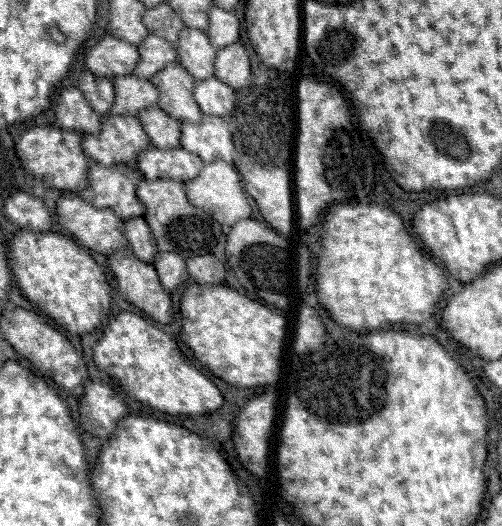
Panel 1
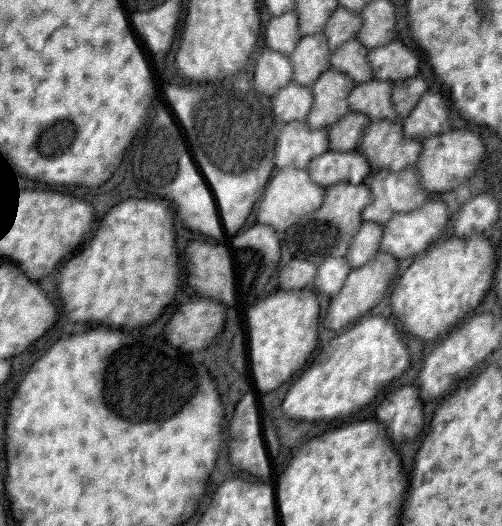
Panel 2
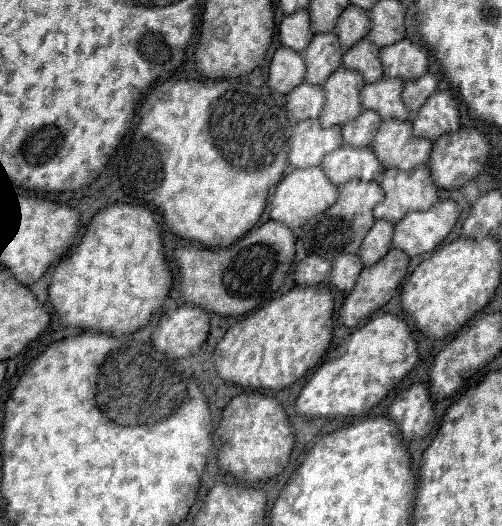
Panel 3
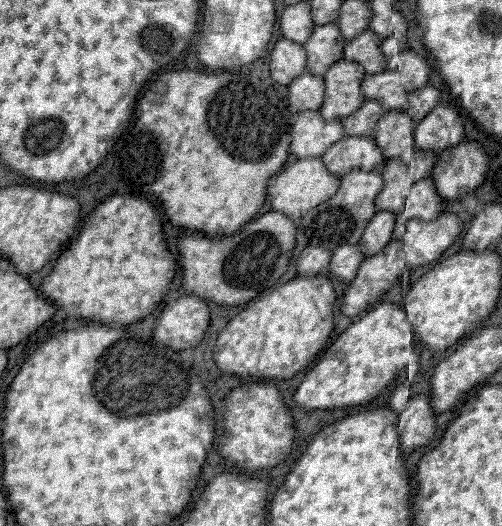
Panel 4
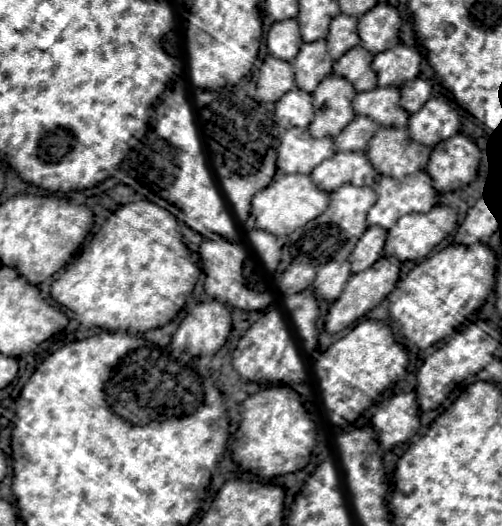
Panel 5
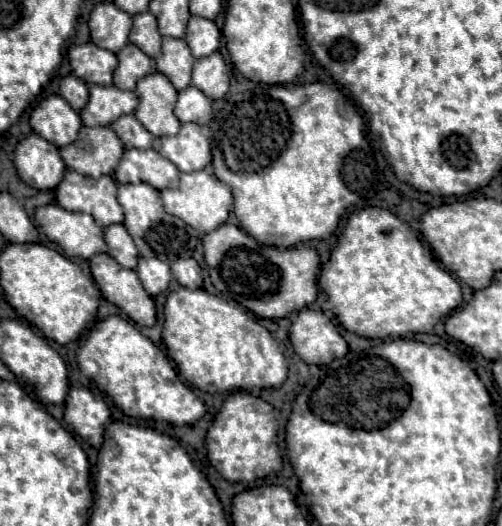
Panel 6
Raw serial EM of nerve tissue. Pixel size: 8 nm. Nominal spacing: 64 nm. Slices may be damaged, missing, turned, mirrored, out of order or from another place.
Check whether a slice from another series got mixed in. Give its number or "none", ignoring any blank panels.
none

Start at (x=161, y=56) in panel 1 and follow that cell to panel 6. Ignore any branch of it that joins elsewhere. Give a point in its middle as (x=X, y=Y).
(x=133, y=63)

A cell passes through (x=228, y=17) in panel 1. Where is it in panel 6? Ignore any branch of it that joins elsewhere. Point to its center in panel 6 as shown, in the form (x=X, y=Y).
(x=204, y=37)

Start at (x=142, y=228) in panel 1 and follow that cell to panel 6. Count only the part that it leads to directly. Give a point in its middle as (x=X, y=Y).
(x=121, y=247)

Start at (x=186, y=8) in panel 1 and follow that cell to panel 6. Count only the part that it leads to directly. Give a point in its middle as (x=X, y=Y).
(x=170, y=6)

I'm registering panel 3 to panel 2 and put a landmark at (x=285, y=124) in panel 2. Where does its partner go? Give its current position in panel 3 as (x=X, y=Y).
(x=297, y=120)

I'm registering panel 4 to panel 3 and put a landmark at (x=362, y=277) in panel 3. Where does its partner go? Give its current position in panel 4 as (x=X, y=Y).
(x=362, y=266)

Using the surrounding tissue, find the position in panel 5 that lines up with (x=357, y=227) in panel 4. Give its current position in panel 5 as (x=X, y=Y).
(x=345, y=242)

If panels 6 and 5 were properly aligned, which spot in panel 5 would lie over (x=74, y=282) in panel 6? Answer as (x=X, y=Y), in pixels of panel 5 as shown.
(x=415, y=286)

